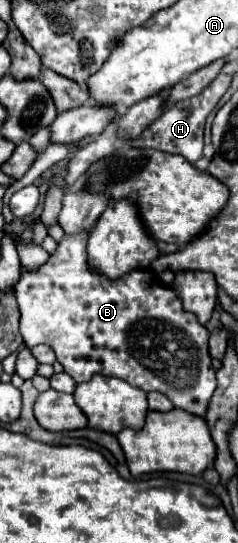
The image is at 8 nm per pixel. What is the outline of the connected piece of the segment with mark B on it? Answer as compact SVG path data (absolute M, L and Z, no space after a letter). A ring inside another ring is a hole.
M82 231L78 235L64 235L64 239L58 243L58 249L54 255L50 255L50 259L38 269L38 271L24 271L22 269L22 277L16 285L16 299L18 299L18 307L20 307L20 333L24 337L24 343L28 347L34 347L34 345L48 345L52 347L52 351L56 353L56 361L64 367L64 373L68 373L76 383L84 383L84 381L90 381L94 373L98 375L106 375L106 377L118 377L118 379L124 379L126 383L130 383L132 387L138 387L146 393L150 391L158 391L162 395L166 395L174 407L178 409L184 409L192 415L200 415L204 417L206 411L208 411L208 403L210 403L210 397L216 389L216 373L212 369L212 357L208 353L208 331L204 325L198 323L196 315L192 313L186 313L180 305L180 299L176 297L176 293L170 289L170 287L164 287L158 283L156 275L148 269L144 271L132 271L128 275L124 275L122 279L118 281L110 281L110 279L104 279L92 271L88 271L88 257L86 257L86 239L88 239L88 231Z

